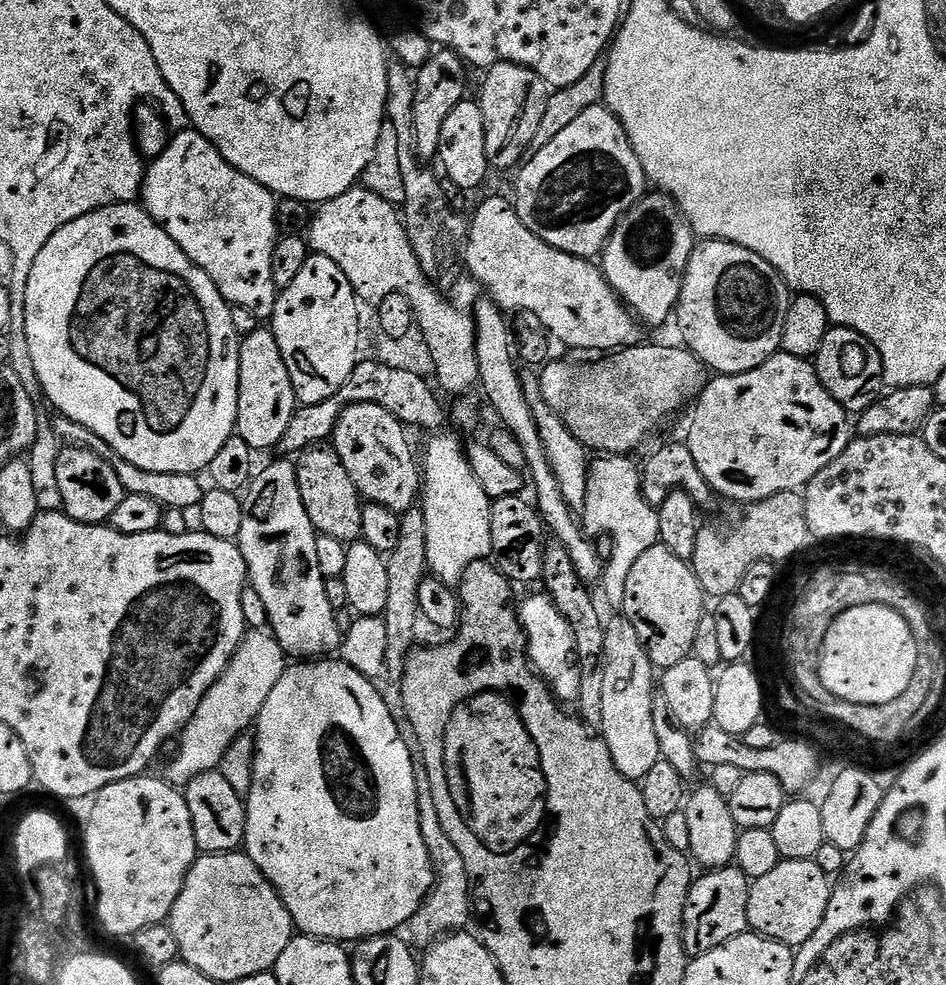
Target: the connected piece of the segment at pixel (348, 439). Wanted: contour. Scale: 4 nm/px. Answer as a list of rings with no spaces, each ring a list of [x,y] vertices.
[[[352,404],[342,410],[332,432],[331,447],[335,448],[346,474],[367,503],[386,506],[386,510],[409,512],[422,492],[422,468],[412,457],[405,425],[377,404]]]

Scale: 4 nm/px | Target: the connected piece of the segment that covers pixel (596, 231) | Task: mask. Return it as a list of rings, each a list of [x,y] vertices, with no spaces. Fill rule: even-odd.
[[[603,103],[590,106],[590,110],[585,110],[576,121],[570,122],[566,130],[559,131],[534,158],[523,161],[515,176],[514,207],[521,222],[535,236],[542,238],[542,242],[589,261],[603,253],[604,244],[616,223],[650,188],[648,176],[642,170],[642,162],[638,162],[638,154],[634,154],[634,146],[630,146],[630,138],[626,138],[622,122]]]

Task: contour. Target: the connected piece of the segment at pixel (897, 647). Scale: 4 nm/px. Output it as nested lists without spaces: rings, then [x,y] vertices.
[[[881,604],[854,606],[832,623],[820,651],[820,680],[837,700],[879,706],[894,702],[910,686],[920,647],[900,612]]]

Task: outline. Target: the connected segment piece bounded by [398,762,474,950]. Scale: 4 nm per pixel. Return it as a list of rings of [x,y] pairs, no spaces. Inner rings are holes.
[[[417,762],[414,766],[414,778],[418,786],[418,814],[422,822],[422,838],[432,859],[436,882],[418,911],[398,930],[398,935],[401,940],[407,940],[409,945],[424,950],[442,936],[467,929],[468,919],[473,919],[474,916],[474,905],[462,854],[458,854],[458,849],[454,847],[454,842],[450,842],[446,830],[442,830],[442,822],[438,822],[438,809],[434,806],[434,798],[430,794],[430,777],[426,775],[426,766]]]

